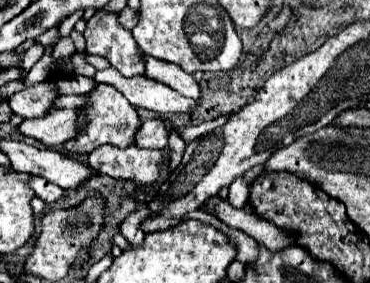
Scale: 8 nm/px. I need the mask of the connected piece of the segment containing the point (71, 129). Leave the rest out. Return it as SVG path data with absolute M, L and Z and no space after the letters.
M55 109L51 115L45 115L43 119L27 119L19 125L19 133L33 137L41 141L47 147L63 145L77 137L79 129L79 115L77 109Z

